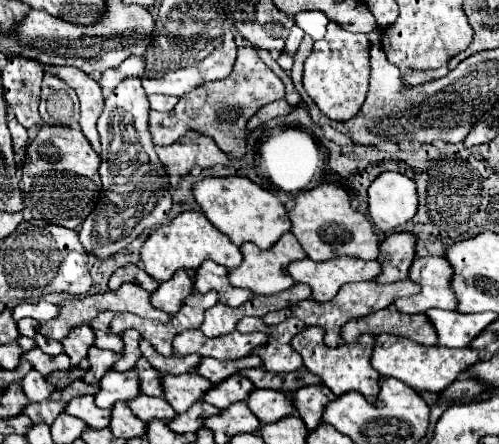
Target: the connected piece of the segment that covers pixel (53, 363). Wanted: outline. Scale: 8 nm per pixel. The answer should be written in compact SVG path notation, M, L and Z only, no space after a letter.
M33 348L33 350L23 352L21 360L31 362L31 366L33 366L37 372L41 372L43 376L51 374L53 370L67 370L67 368L71 368L71 362L69 362L69 358L67 358L65 354L49 356L49 354L41 352L39 348Z

